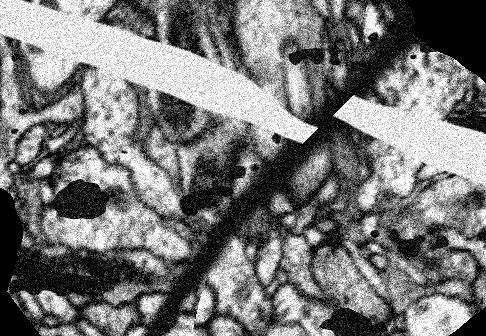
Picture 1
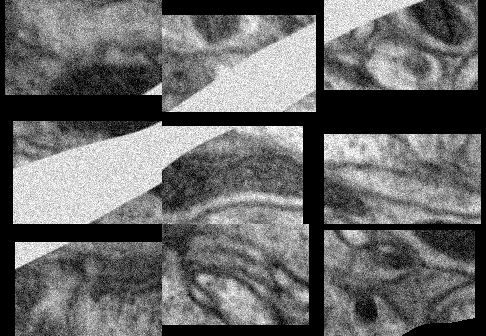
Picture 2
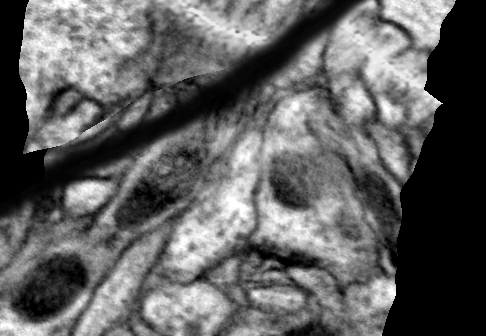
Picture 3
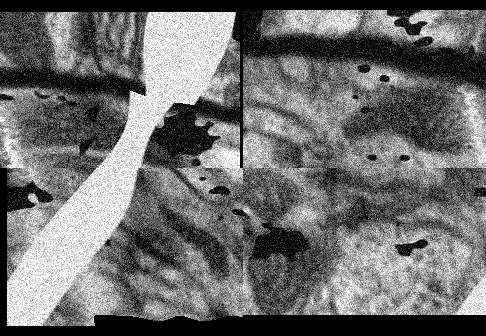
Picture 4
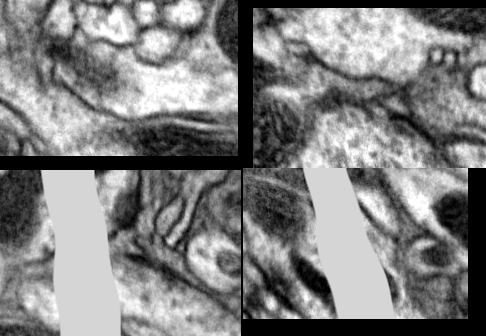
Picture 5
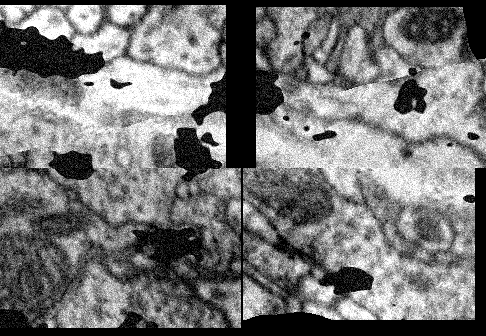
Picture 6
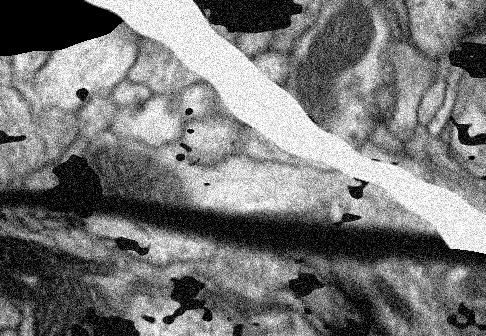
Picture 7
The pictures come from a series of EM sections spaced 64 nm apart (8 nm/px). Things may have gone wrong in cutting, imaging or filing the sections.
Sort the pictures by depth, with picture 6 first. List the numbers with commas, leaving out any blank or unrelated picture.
6, 7, 5, 4, 2, 3, 1

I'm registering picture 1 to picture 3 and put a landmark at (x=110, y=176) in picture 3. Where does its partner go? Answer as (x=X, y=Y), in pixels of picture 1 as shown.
(x=217, y=8)

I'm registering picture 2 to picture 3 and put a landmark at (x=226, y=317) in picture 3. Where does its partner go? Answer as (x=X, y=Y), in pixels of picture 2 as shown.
(x=398, y=46)

